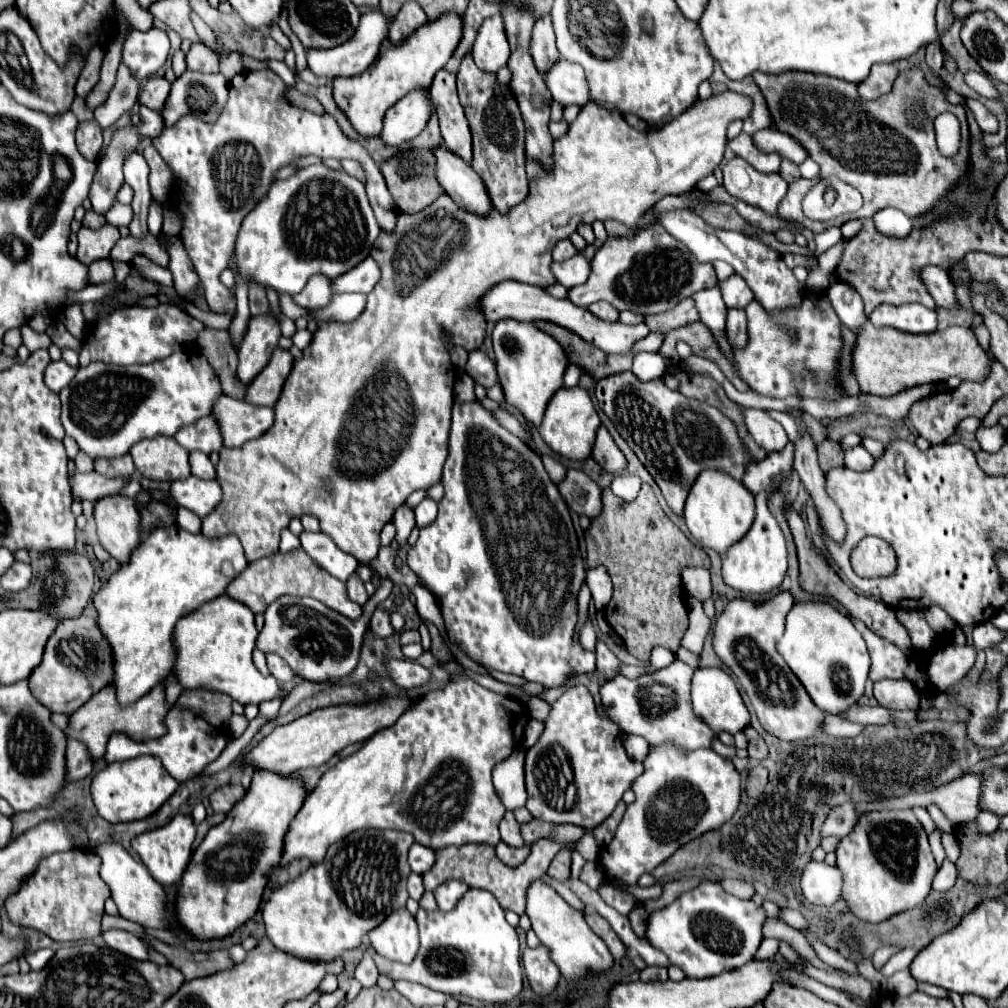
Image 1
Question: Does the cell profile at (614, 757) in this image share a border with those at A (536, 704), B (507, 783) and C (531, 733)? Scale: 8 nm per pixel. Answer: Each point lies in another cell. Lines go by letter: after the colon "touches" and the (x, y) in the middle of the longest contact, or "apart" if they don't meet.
A: touches (548, 714)
B: touches (524, 777)
C: touches (539, 737)

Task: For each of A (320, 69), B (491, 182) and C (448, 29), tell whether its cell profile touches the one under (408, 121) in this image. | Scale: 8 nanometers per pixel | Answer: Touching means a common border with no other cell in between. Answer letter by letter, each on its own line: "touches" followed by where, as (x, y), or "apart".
A: apart
B: apart
C: touches (396, 102)

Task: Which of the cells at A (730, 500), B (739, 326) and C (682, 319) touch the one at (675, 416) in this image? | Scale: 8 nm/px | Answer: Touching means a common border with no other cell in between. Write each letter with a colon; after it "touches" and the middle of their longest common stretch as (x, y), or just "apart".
A: touches (697, 477)
B: apart
C: apart

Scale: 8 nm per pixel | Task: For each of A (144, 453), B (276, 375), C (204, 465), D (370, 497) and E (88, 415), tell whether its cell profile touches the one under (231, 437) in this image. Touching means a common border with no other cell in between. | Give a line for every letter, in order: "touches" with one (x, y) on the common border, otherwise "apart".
A: apart
B: touches (258, 404)
C: apart
D: touches (257, 437)
E: touches (214, 403)

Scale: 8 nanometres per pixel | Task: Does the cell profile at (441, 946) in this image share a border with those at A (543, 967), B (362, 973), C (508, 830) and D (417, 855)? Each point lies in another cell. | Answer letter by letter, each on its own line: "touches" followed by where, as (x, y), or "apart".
A: touches (521, 963)
B: touches (376, 964)
C: apart
D: apart

